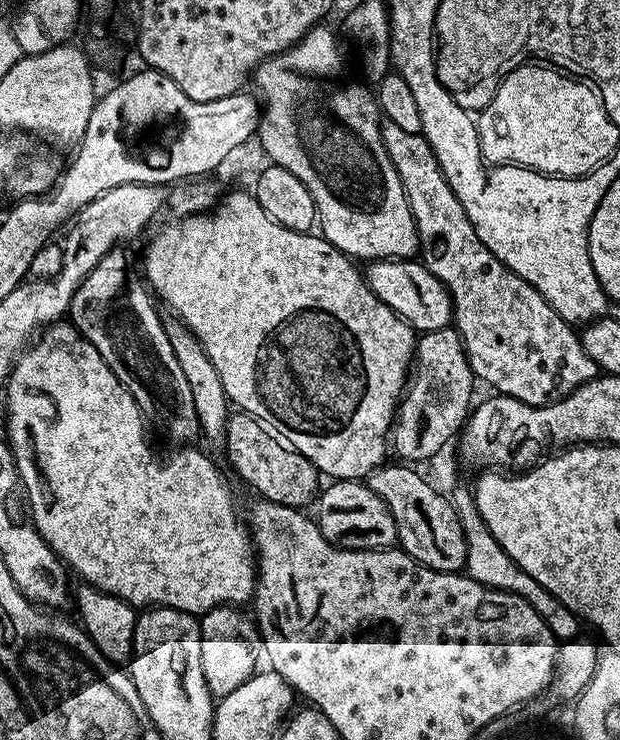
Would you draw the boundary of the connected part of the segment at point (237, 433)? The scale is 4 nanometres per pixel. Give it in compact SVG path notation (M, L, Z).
M237 411L229 415L228 425L224 428L223 447L228 448L228 460L233 470L256 491L257 497L285 504L288 508L303 509L304 503L312 495L313 499L321 487L321 473L301 452L294 450L294 442L270 426L270 422L257 420L246 412Z

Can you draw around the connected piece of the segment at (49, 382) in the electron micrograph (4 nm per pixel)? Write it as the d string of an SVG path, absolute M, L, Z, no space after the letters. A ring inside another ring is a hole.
M57 322L45 327L38 339L27 350L20 353L20 359L12 365L6 385L8 392L8 432L6 439L11 445L13 462L16 463L16 475L22 485L22 492L28 495L28 508L32 511L31 523L40 531L40 536L55 550L56 555L73 573L81 576L85 585L100 588L111 596L122 598L137 610L149 606L173 608L193 614L203 614L211 608L221 606L241 606L253 599L256 591L256 558L252 547L252 537L245 521L236 513L236 504L232 501L232 492L224 481L216 464L204 452L196 448L184 448L165 460L159 460L148 445L148 436L144 433L145 417L119 378L110 370L110 366L98 354L98 350L68 322Z

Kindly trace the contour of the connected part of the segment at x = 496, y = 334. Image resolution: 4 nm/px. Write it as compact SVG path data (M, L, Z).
M381 119L380 133L386 146L386 154L390 154L390 162L394 162L394 170L398 170L398 178L404 187L408 205L418 230L420 239L419 259L446 286L452 299L452 324L462 338L466 358L470 362L470 370L477 381L492 387L493 393L509 396L523 404L541 408L547 404L566 398L578 386L596 379L598 369L594 358L586 354L580 341L579 331L567 324L552 308L530 282L526 282L518 274L514 274L474 234L474 226L462 210L462 202L458 202L458 194L450 190L450 182L442 174L442 166L438 166L438 158L434 158L434 149L423 134L410 134L402 130L394 122Z

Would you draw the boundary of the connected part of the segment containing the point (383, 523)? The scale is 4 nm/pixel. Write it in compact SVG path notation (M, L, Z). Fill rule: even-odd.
M332 480L329 485L319 493L320 505L314 511L314 519L330 543L337 548L354 550L378 550L397 543L394 518L386 502L382 502L364 480Z

